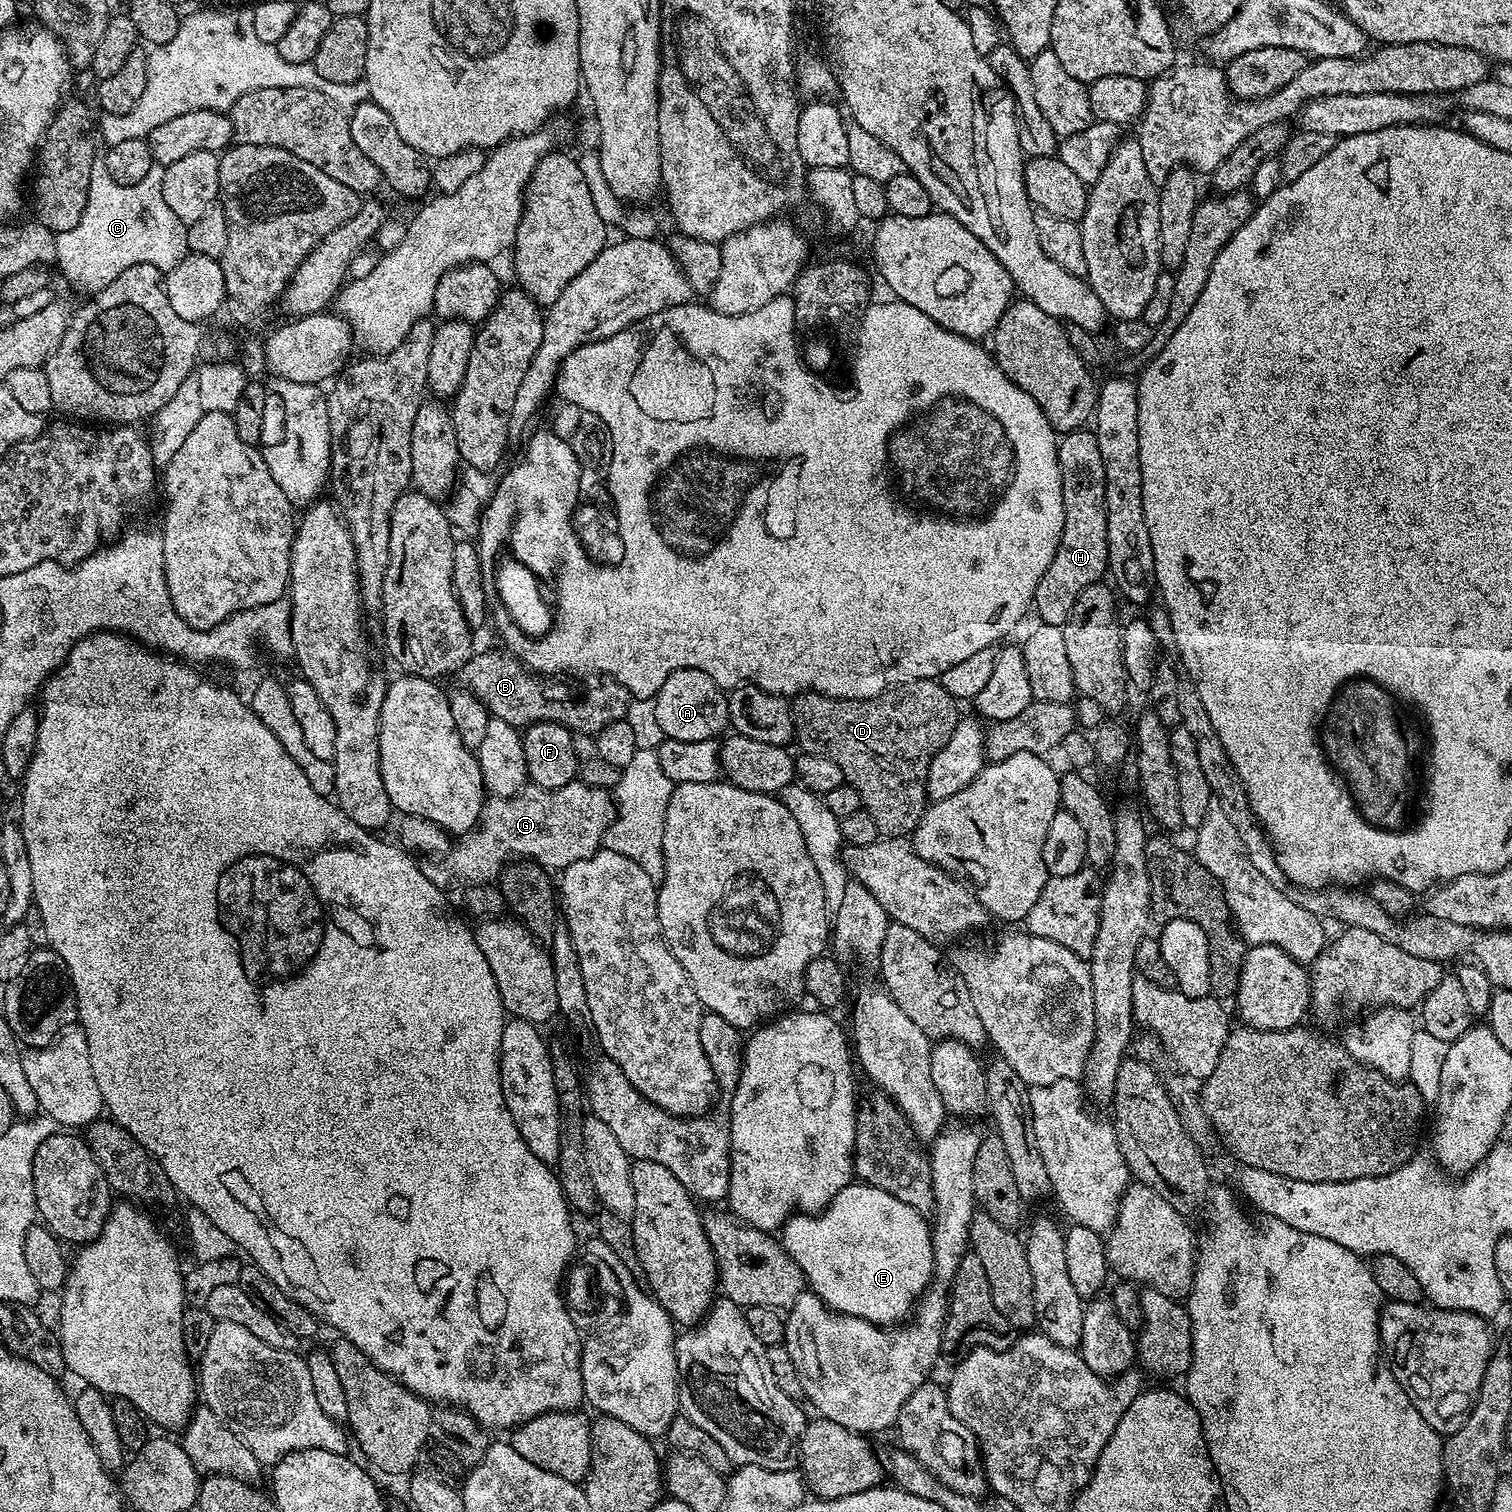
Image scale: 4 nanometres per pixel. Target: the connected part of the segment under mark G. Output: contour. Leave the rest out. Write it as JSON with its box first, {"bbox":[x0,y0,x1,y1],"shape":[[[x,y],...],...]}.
{"bbox":[421,780,615,892],"shape":[[[581,780],[572,781],[558,788],[527,784],[514,796],[487,797],[475,828],[459,837],[444,856],[425,859],[421,863],[421,868],[426,878],[443,892],[485,885],[493,881],[503,867],[515,859],[530,859],[549,870],[562,870],[574,862],[581,861],[582,858],[592,857],[600,850],[604,834],[612,825],[615,816],[615,801],[607,789],[592,787]]]}

